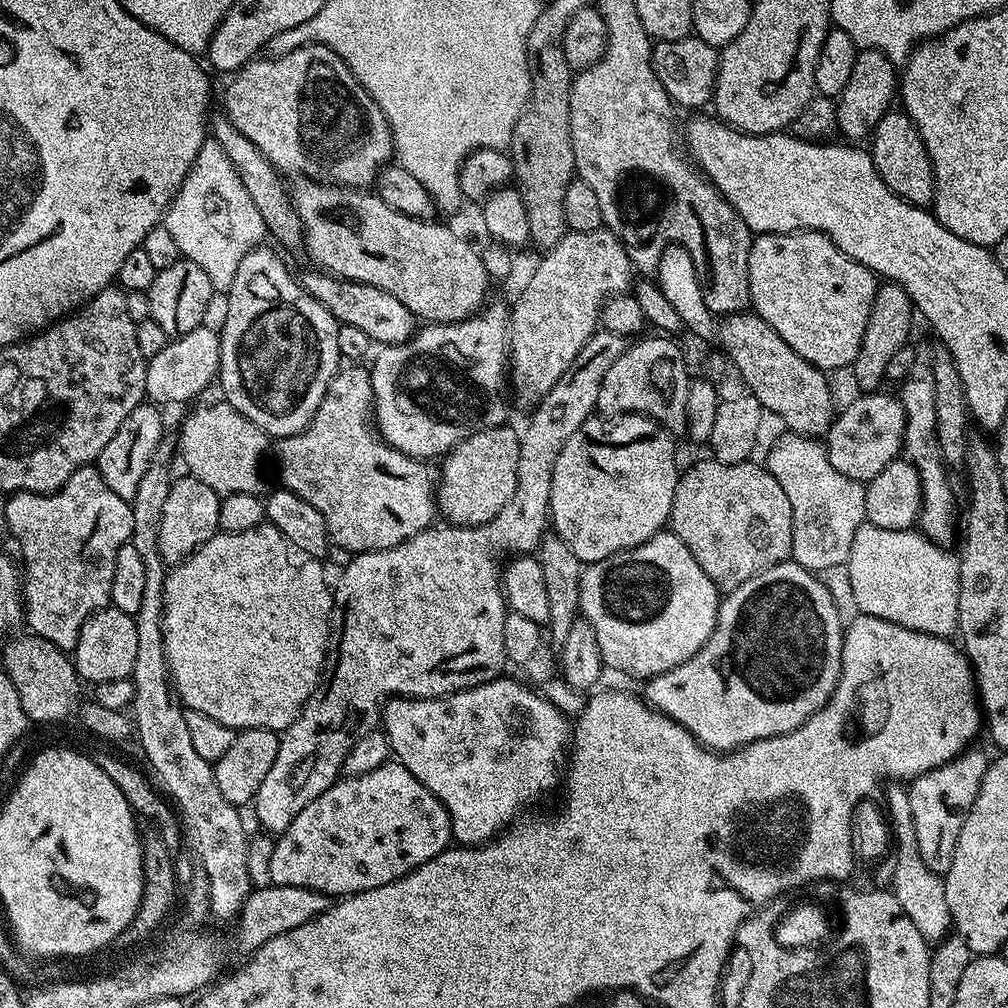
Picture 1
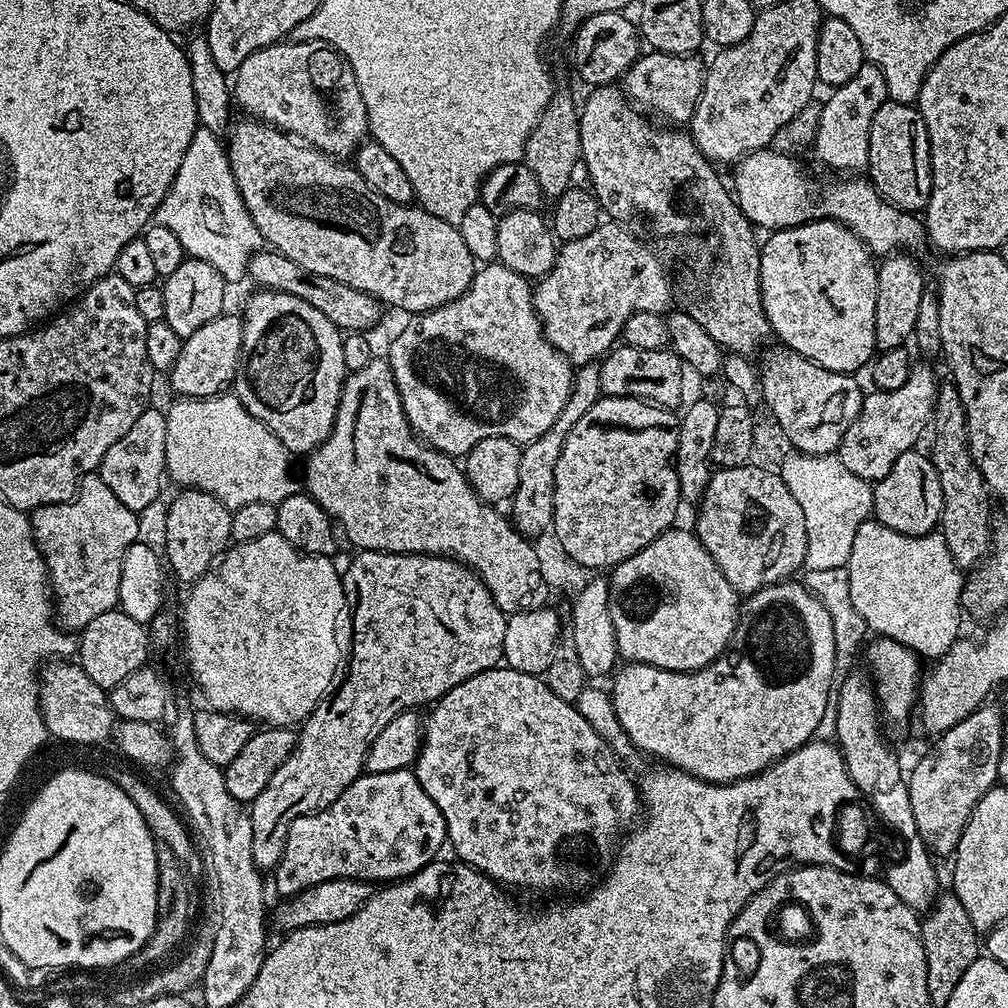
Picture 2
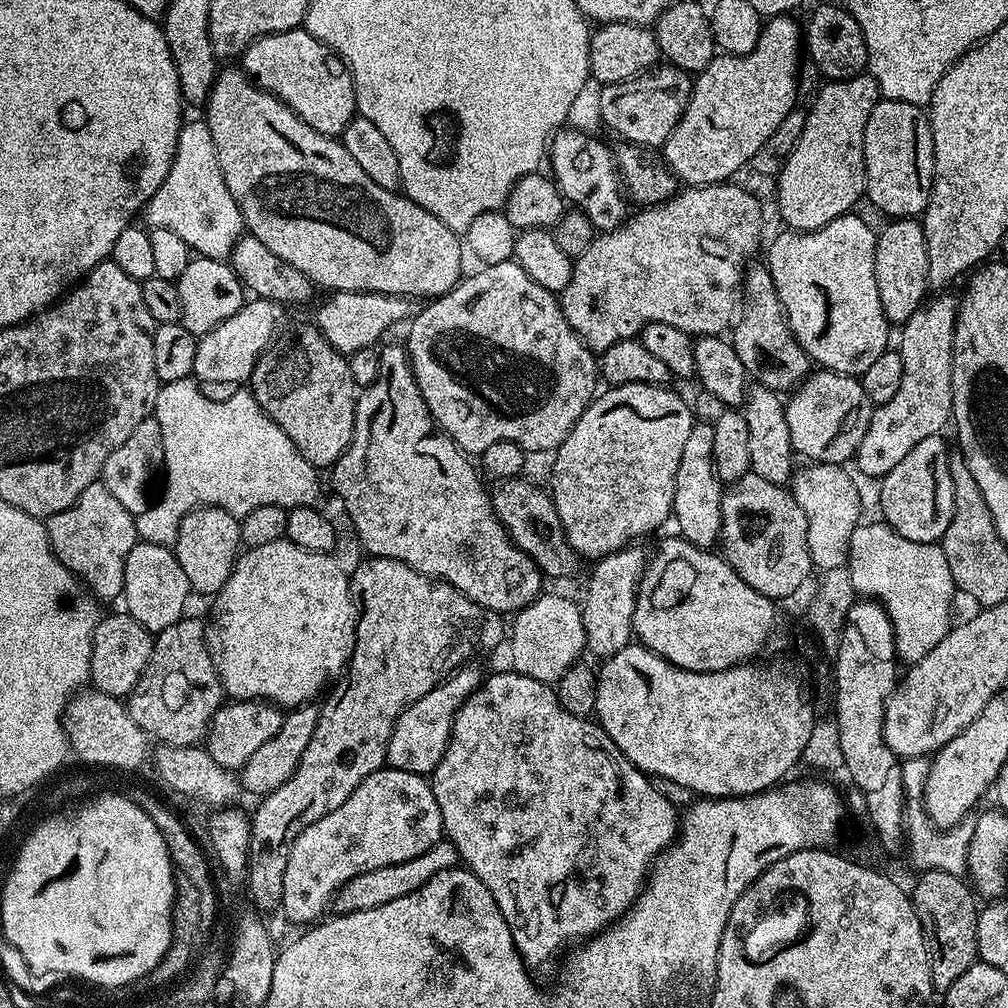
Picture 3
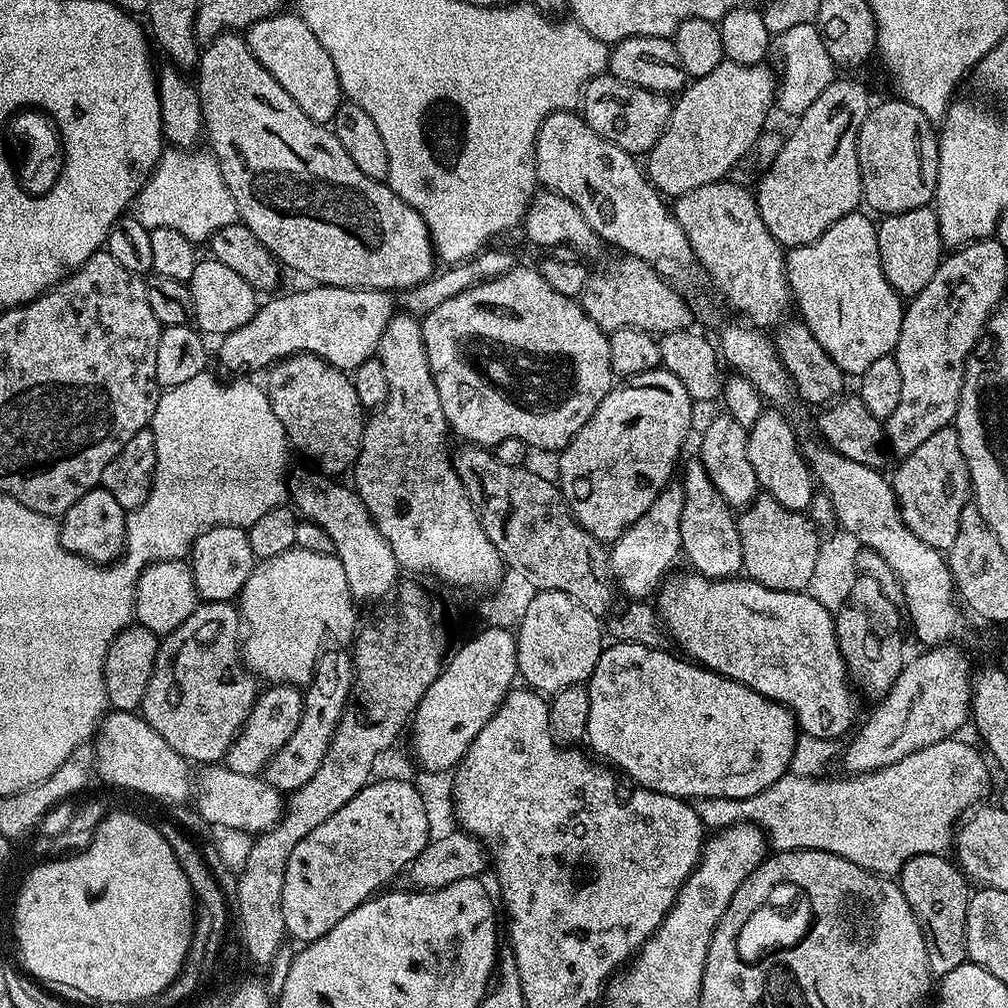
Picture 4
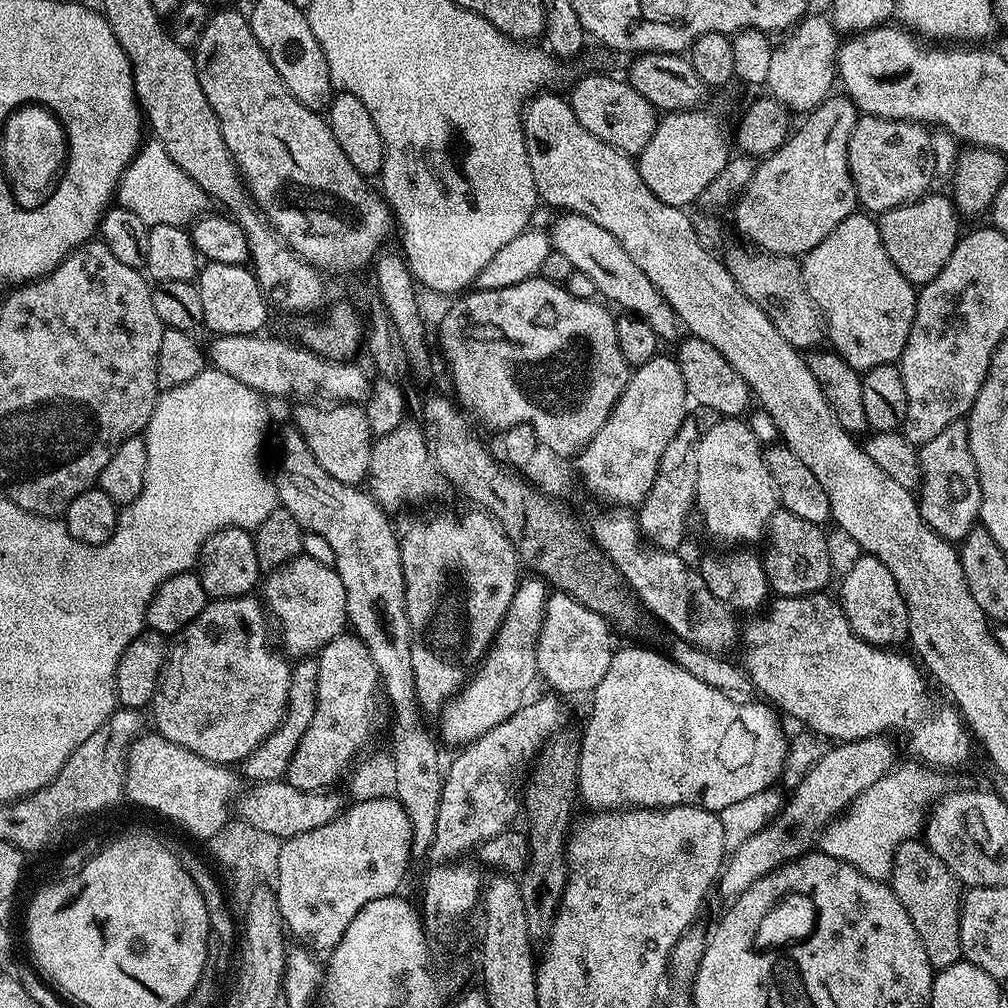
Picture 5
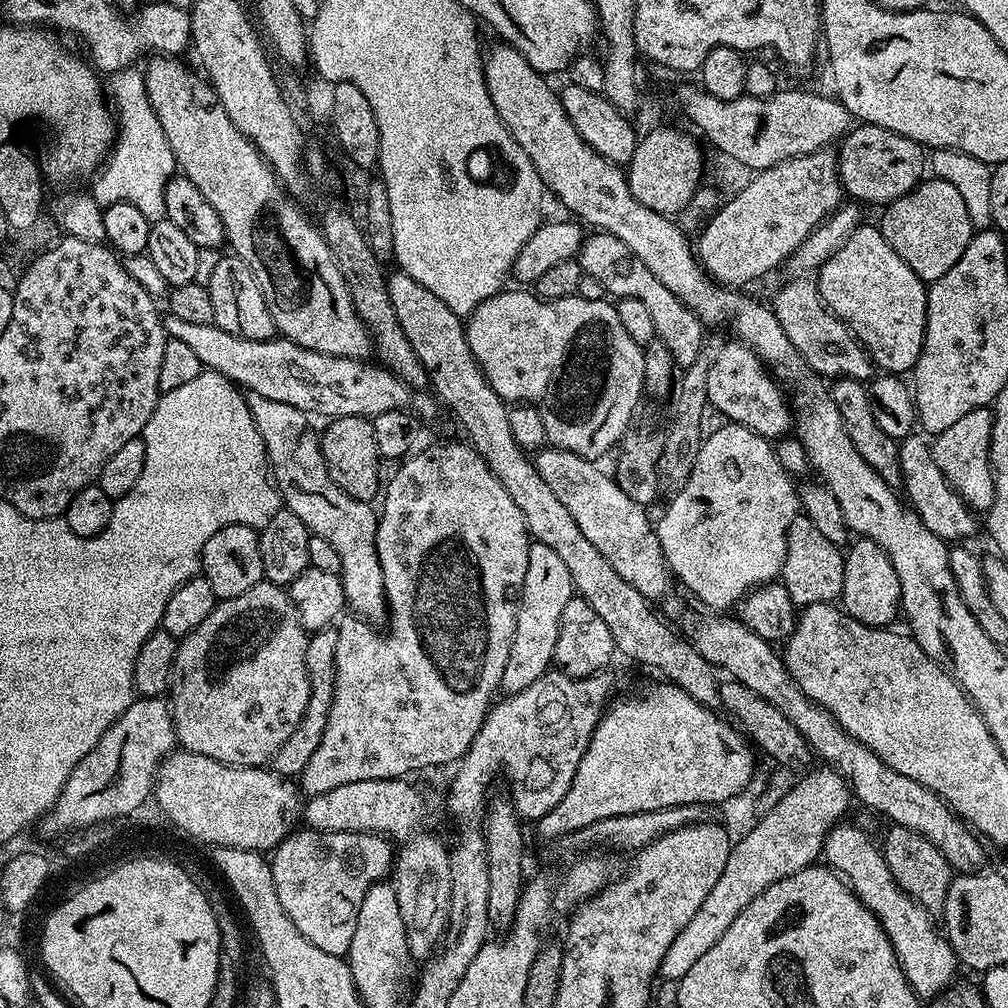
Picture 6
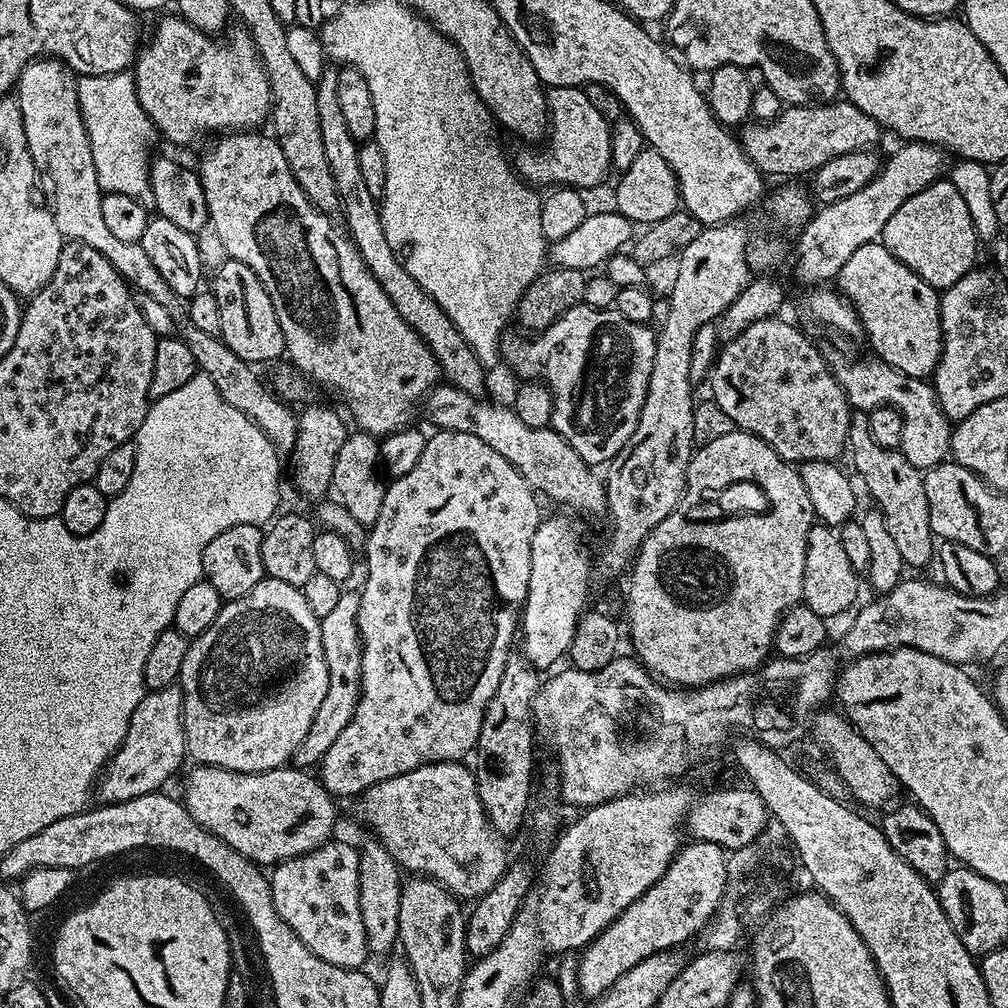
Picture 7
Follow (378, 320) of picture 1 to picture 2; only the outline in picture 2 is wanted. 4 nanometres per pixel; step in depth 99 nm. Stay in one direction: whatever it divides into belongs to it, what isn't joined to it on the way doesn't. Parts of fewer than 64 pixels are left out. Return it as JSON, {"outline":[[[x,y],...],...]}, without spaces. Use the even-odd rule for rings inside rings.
{"outline":[[[261,250],[255,252],[248,263],[249,281],[253,280],[256,286],[269,292],[285,292],[294,294],[294,298],[302,298],[302,302],[310,302],[314,310],[326,314],[330,322],[339,328],[341,333],[367,333],[380,320],[382,305],[370,294],[362,290],[354,290],[354,286],[346,286],[346,282],[334,282],[334,278],[326,278],[326,274],[310,274],[303,266],[298,266],[290,258],[286,258],[275,250]],[[268,251],[268,252],[267,252]]]}

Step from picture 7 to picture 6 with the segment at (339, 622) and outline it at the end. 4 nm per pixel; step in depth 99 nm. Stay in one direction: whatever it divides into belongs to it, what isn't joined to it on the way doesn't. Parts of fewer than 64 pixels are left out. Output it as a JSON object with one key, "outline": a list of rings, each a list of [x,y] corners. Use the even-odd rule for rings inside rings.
{"outline":[[[335,627],[320,628],[309,635],[306,646],[306,670],[310,682],[310,698],[302,722],[298,722],[294,734],[290,734],[290,738],[286,738],[286,742],[282,742],[278,754],[274,754],[270,761],[271,771],[278,773],[279,776],[299,777],[306,762],[310,762],[310,757],[314,755],[314,750],[318,750],[318,742],[322,742],[322,734],[326,730],[330,702],[334,694],[334,678],[336,677],[334,650],[338,650],[338,634]]]}

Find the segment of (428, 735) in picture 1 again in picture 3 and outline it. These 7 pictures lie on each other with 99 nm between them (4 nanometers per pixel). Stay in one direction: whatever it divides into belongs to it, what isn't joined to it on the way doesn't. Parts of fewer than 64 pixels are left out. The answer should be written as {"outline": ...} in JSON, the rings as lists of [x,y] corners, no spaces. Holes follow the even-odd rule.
{"outline":[[[515,670],[507,671],[496,672],[489,680],[488,677],[481,679],[470,698],[464,700],[463,706],[454,718],[446,754],[442,762],[438,762],[436,769],[431,772],[430,783],[434,798],[438,802],[438,810],[442,814],[444,836],[458,850],[463,867],[473,872],[476,879],[482,882],[482,886],[490,890],[494,902],[498,902],[502,918],[506,918],[506,926],[510,926],[510,934],[514,938],[518,954],[529,969],[537,970],[536,968],[542,967],[543,964],[550,963],[556,955],[559,957],[577,941],[587,941],[603,932],[608,925],[615,924],[632,907],[645,880],[648,879],[653,862],[677,839],[678,809],[650,786],[649,777],[626,759],[622,750],[614,746],[614,742],[599,723],[575,716],[565,710],[558,702],[553,685],[526,678],[526,674]]]}

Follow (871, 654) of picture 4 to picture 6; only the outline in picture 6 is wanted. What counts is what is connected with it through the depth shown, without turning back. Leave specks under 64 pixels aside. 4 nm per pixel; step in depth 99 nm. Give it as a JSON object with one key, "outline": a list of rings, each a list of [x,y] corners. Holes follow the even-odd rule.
{"outline":[[[856,538],[847,545],[840,600],[843,611],[868,628],[889,627],[893,623],[891,620],[901,615],[898,574],[894,570],[894,562],[886,554],[886,550],[878,546],[878,542]]]}

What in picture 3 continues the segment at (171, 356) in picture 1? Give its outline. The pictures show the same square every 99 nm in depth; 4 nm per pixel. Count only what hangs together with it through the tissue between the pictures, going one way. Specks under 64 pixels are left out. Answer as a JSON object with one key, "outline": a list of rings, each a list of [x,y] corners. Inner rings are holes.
{"outline":[[[245,299],[244,305],[230,318],[226,318],[226,322],[214,326],[214,330],[210,330],[205,336],[197,339],[198,354],[194,354],[192,376],[204,386],[209,386],[208,384],[236,384],[232,386],[240,386],[243,385],[240,384],[243,380],[244,383],[251,381],[252,371],[258,358],[268,349],[268,345],[277,339],[278,333],[281,331],[280,323],[284,320],[284,312],[285,309],[272,300]]]}

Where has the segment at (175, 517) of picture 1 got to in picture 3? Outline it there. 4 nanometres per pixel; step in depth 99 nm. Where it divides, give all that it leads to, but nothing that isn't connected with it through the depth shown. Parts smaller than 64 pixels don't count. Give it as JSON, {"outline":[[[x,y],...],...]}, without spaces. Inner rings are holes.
{"outline":[[[195,508],[187,512],[178,526],[174,551],[178,566],[186,574],[186,582],[193,593],[200,596],[215,597],[226,586],[236,558],[242,551],[240,543],[240,520],[221,508]]]}

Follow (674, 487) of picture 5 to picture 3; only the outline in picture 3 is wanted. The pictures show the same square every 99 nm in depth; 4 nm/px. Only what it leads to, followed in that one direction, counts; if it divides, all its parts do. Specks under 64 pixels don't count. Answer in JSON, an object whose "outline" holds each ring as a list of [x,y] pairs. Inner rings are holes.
{"outline":[[[629,546],[609,556],[601,556],[591,565],[592,573],[588,576],[588,589],[584,592],[580,609],[589,653],[607,658],[633,643],[632,619],[636,609],[636,592],[640,588],[645,565],[646,552],[644,556],[640,546]]]}

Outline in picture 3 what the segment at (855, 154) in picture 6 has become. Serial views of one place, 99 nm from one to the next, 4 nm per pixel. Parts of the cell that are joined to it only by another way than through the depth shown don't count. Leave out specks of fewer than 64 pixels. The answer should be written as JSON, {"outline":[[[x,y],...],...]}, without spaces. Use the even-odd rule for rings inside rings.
{"outline":[[[881,98],[870,110],[864,135],[866,200],[888,218],[923,217],[935,176],[934,138],[925,109],[918,104]]]}

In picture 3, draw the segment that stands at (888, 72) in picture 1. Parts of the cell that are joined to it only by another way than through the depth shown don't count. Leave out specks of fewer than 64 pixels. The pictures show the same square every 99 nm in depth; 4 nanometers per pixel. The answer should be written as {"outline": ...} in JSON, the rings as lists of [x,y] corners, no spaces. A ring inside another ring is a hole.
{"outline":[[[861,74],[849,80],[833,80],[816,96],[812,109],[807,109],[802,134],[794,150],[780,166],[776,183],[776,208],[789,229],[797,232],[813,232],[834,218],[847,216],[865,195],[864,186],[864,135],[870,110],[880,101],[881,94],[871,74]]]}

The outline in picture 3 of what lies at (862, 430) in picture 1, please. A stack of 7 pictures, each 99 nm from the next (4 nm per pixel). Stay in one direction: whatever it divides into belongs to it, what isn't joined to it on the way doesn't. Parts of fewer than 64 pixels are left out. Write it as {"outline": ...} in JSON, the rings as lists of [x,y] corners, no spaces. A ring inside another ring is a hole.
{"outline":[[[936,294],[920,305],[915,314],[899,329],[900,345],[898,351],[902,358],[902,386],[898,386],[898,394],[890,398],[890,402],[873,407],[870,426],[862,438],[860,448],[855,454],[854,465],[864,476],[882,478],[922,442],[922,438],[930,438],[941,431],[944,423],[949,423],[952,414],[952,347],[954,346],[954,330],[956,329],[957,297]]]}

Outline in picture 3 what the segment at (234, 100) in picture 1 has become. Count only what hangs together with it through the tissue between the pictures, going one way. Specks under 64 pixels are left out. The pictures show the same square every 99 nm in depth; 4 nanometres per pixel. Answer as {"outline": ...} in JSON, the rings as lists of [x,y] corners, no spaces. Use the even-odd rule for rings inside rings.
{"outline":[[[303,27],[260,36],[242,53],[242,67],[253,84],[279,98],[322,134],[339,137],[357,115],[354,82],[344,61]]]}

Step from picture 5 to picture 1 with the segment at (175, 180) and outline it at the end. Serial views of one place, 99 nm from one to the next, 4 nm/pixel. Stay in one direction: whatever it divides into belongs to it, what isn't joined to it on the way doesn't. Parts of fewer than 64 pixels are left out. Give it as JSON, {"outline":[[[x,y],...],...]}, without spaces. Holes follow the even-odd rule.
{"outline":[[[211,138],[205,139],[198,150],[198,158],[194,158],[178,194],[164,215],[164,226],[173,235],[174,242],[178,243],[181,255],[206,271],[213,291],[218,294],[227,293],[239,263],[249,250],[261,247],[266,240],[266,229],[262,214],[258,214],[258,206],[254,206],[254,201],[250,199],[250,193],[234,169],[234,162],[226,158],[226,150],[222,150],[220,143]]]}

